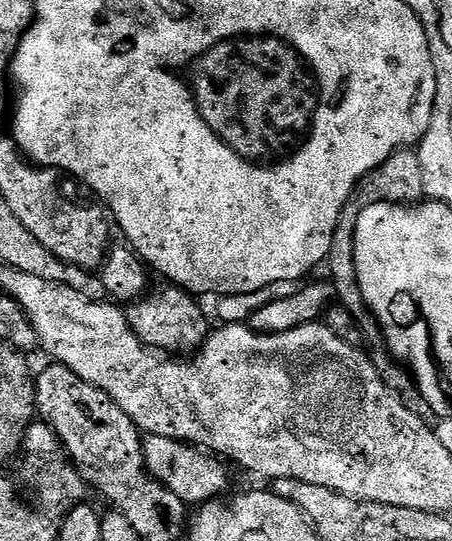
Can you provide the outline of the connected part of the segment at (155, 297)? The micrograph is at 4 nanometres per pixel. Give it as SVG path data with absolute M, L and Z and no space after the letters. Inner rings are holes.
M179 286L153 287L134 303L127 305L130 330L147 348L160 354L195 354L206 342L210 331L208 316L197 297ZM188 352L188 353L184 353Z

